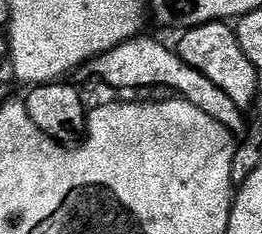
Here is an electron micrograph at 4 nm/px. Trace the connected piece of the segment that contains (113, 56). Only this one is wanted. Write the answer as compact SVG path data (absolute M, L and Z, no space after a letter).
M147 34L134 36L114 46L109 52L95 56L84 65L82 72L83 75L93 76L94 79L101 80L112 88L173 88L176 91L173 93L179 99L198 106L202 114L210 114L210 118L226 126L228 132L239 134L240 131L241 133L245 131L245 113L234 104L233 99L221 87L214 86L205 74L200 73L194 66L187 65L176 50L171 47L168 49L162 41L155 40Z

